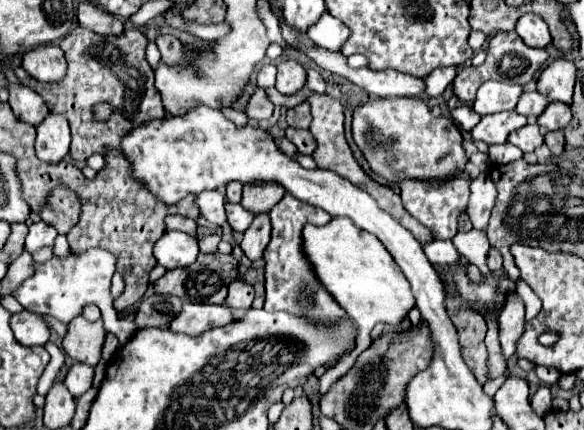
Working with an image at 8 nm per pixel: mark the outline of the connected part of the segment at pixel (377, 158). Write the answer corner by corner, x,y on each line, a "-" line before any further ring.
416,97
374,99
354,111
352,137
370,167
386,181
450,179
466,165
462,135
448,117
434,117
428,105

